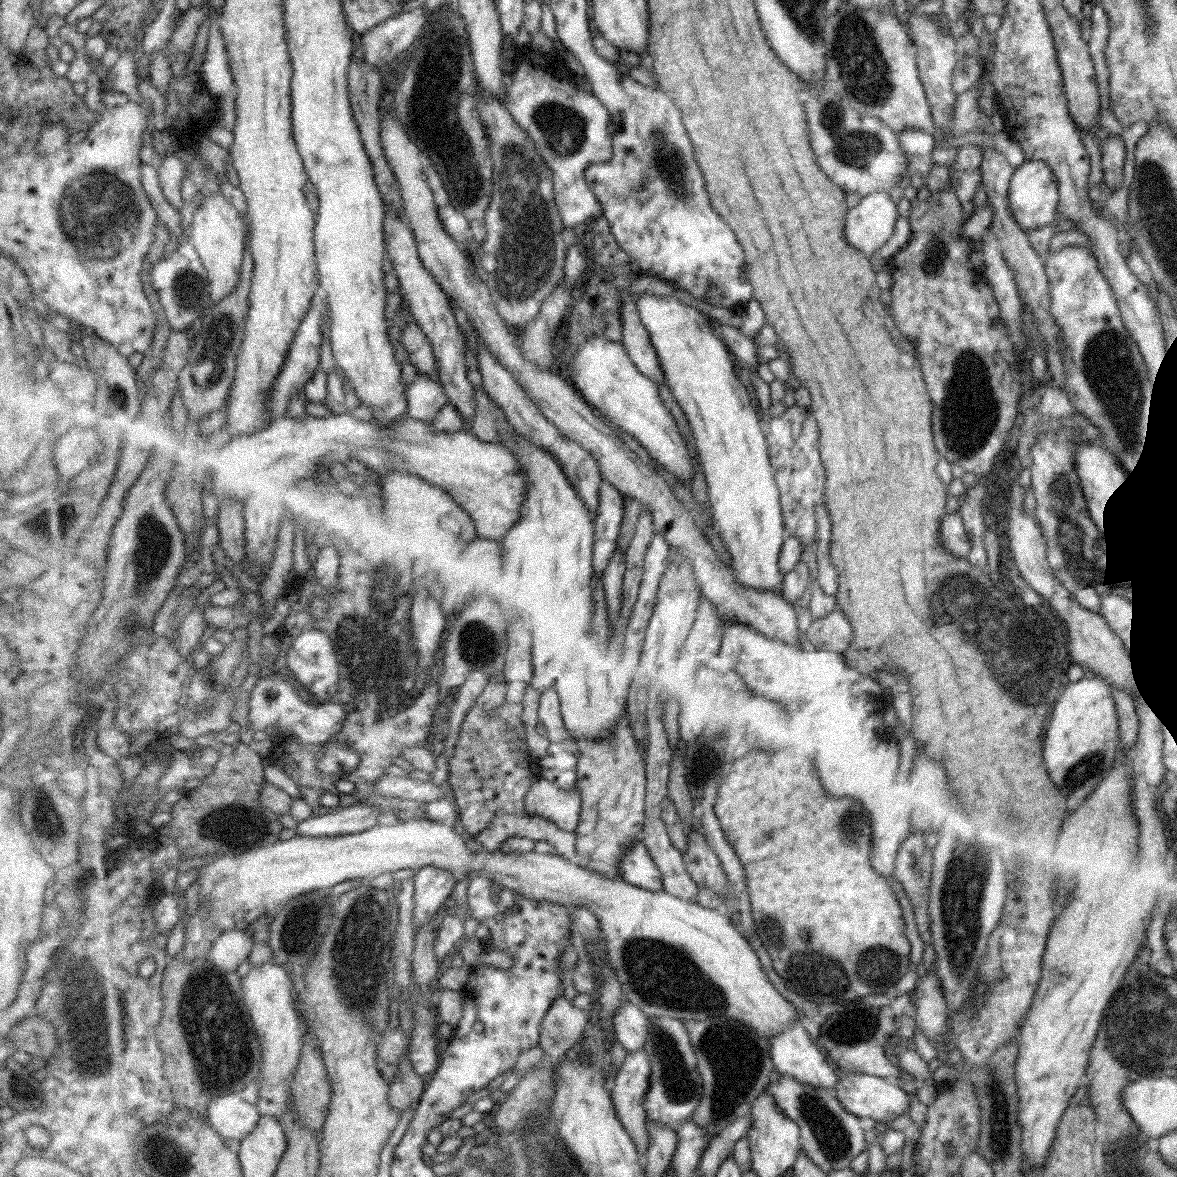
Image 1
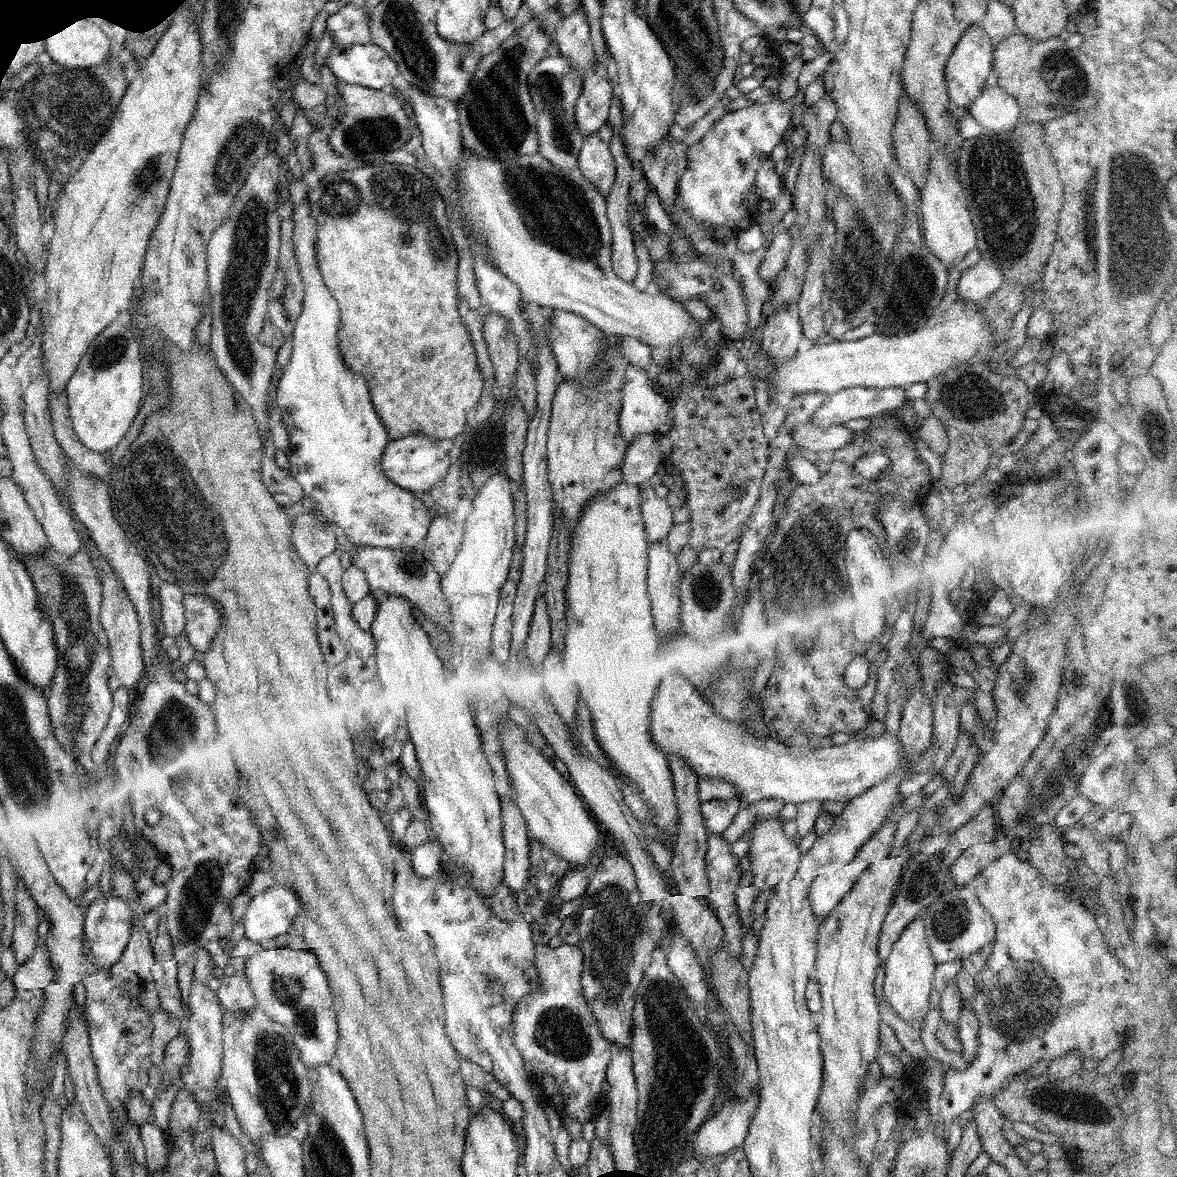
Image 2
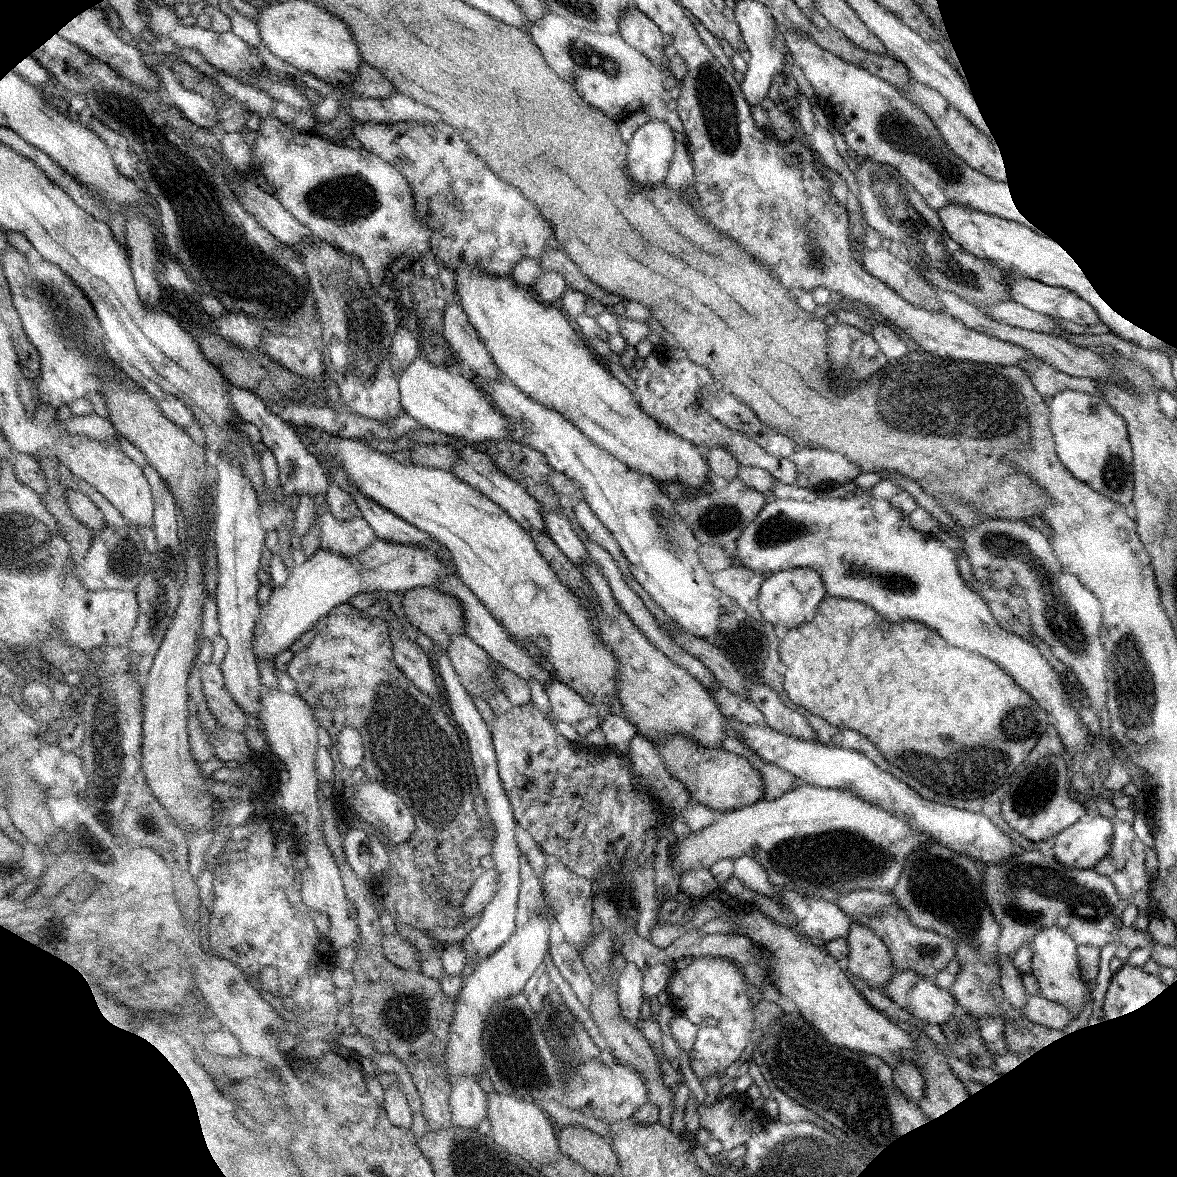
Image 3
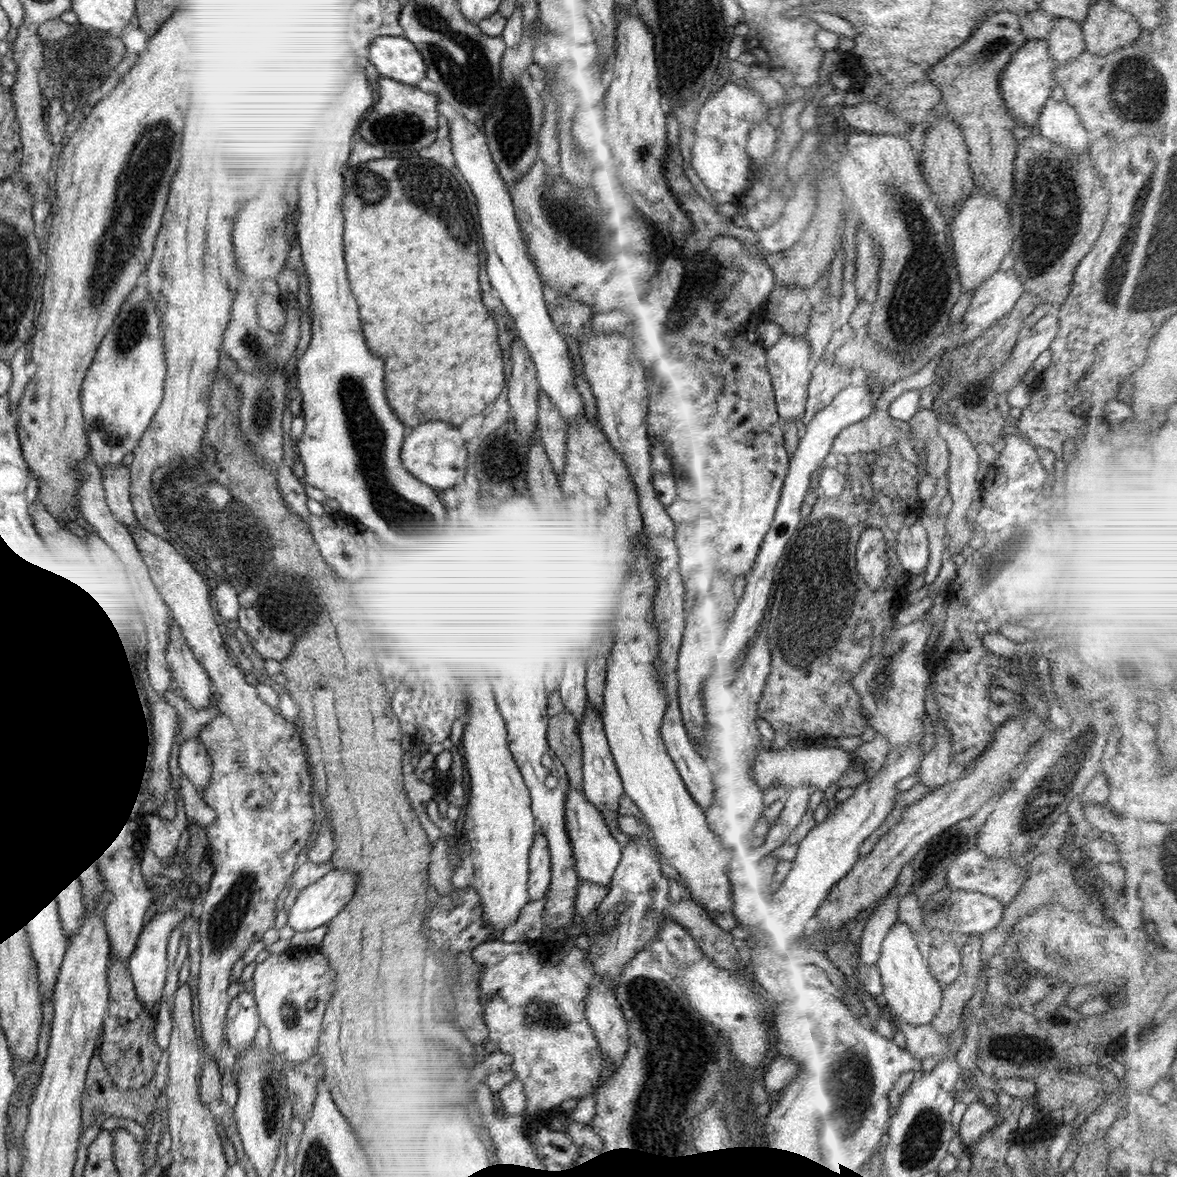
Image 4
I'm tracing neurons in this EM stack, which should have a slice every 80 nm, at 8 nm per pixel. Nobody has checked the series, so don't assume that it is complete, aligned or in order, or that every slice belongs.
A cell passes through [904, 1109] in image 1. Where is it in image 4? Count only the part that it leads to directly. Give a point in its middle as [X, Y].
[397, 59]

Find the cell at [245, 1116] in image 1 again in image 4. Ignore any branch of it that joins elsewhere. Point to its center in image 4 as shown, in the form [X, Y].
[1057, 121]

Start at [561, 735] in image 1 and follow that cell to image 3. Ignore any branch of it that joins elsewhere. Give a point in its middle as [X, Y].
[567, 706]

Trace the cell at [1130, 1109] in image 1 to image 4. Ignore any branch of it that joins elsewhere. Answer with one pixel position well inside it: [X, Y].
[102, 7]

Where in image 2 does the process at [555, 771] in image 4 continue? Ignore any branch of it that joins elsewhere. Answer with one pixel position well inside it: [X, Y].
[473, 586]

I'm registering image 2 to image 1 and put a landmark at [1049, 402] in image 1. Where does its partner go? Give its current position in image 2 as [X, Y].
[86, 746]

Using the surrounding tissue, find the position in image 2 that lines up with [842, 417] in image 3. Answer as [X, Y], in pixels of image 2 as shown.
[258, 572]

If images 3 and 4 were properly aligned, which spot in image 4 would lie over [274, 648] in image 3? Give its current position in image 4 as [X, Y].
[861, 750]

